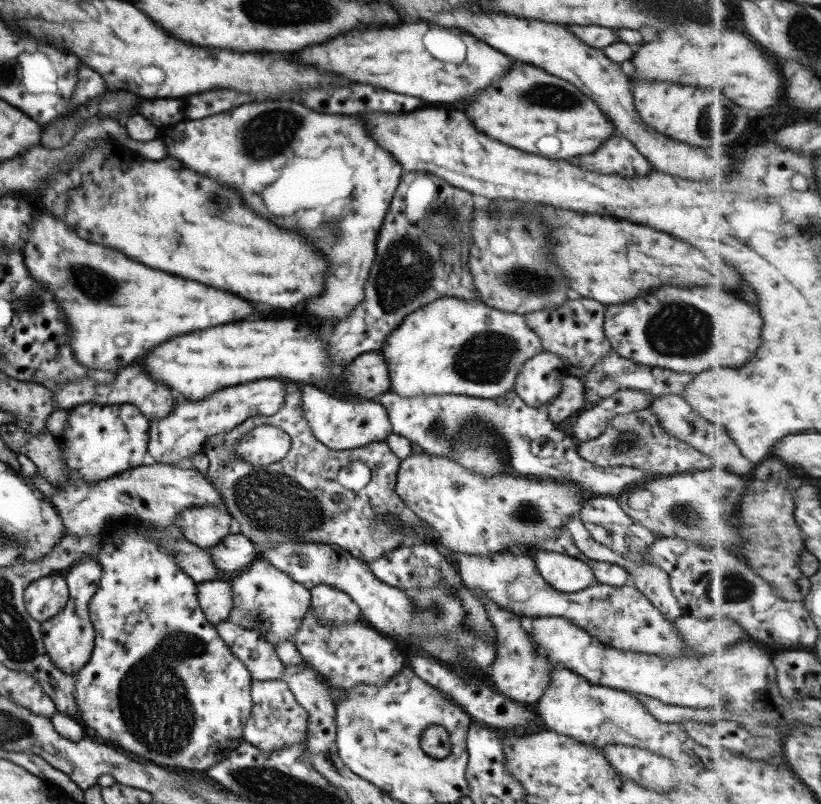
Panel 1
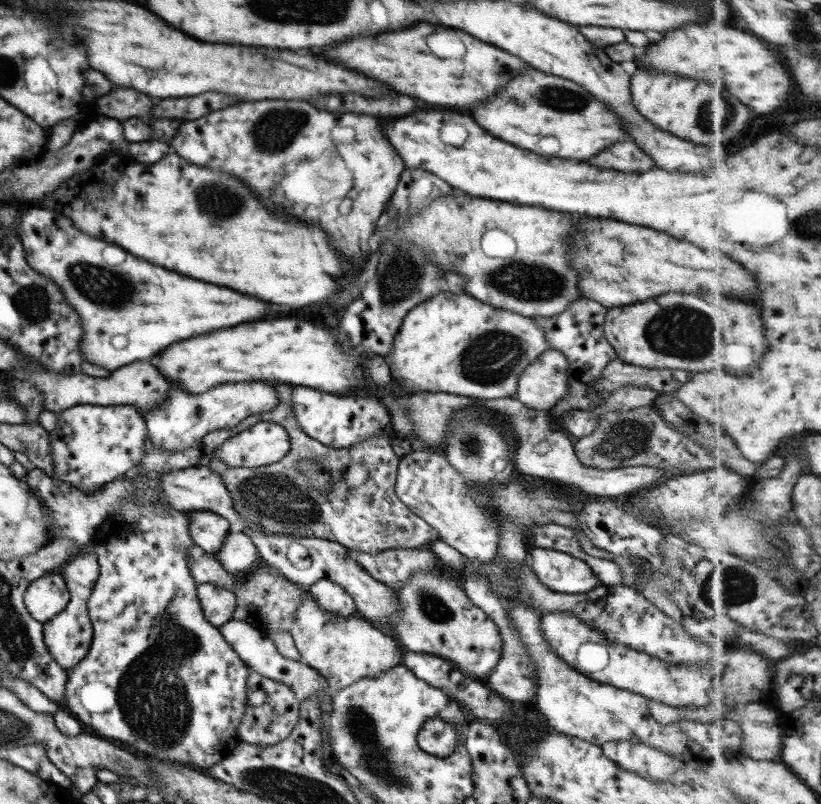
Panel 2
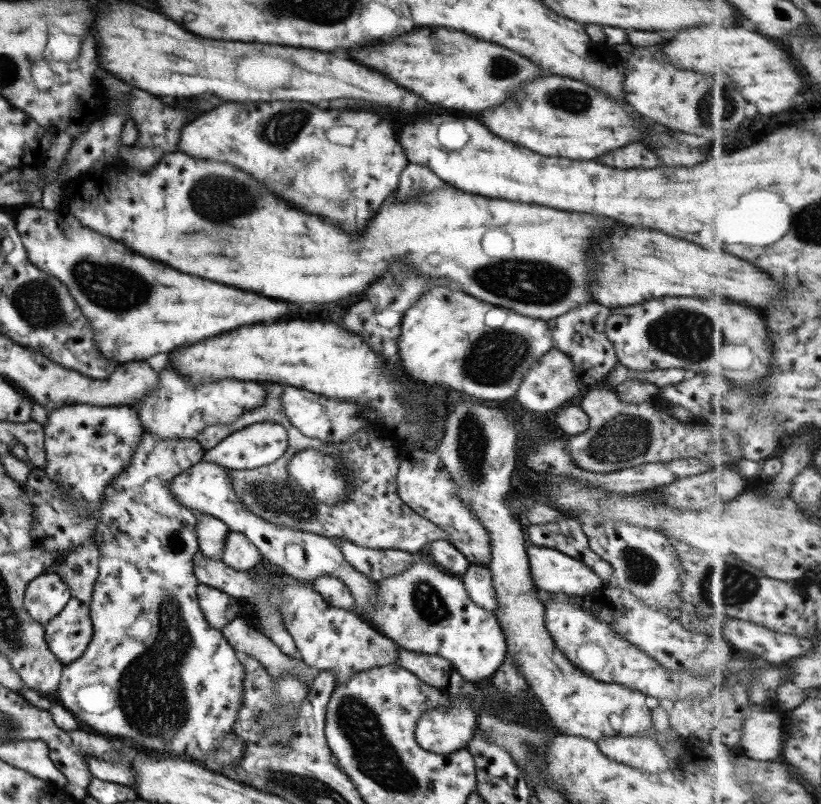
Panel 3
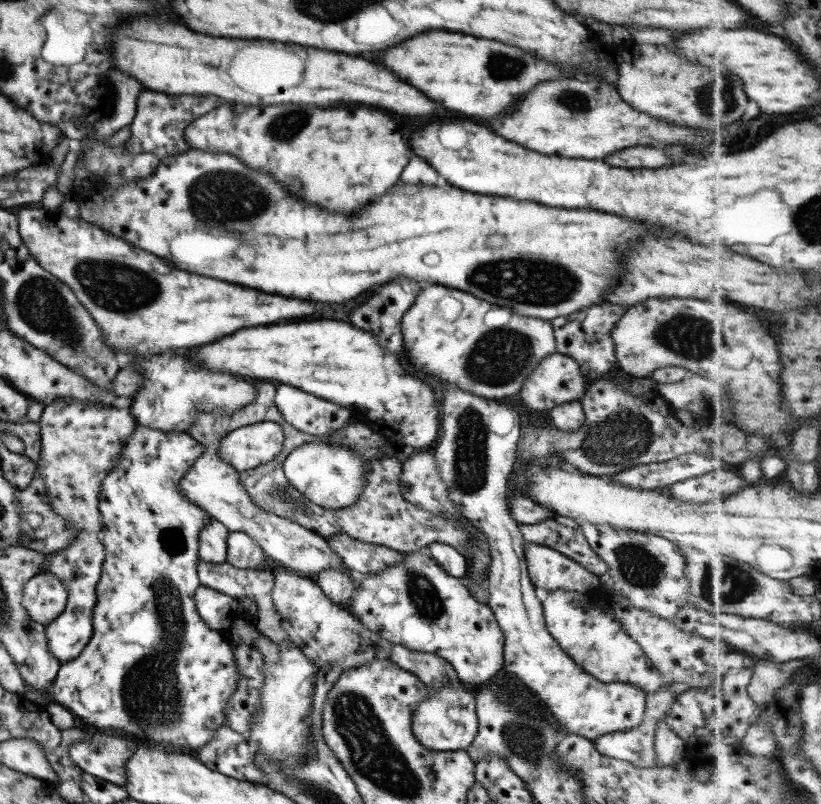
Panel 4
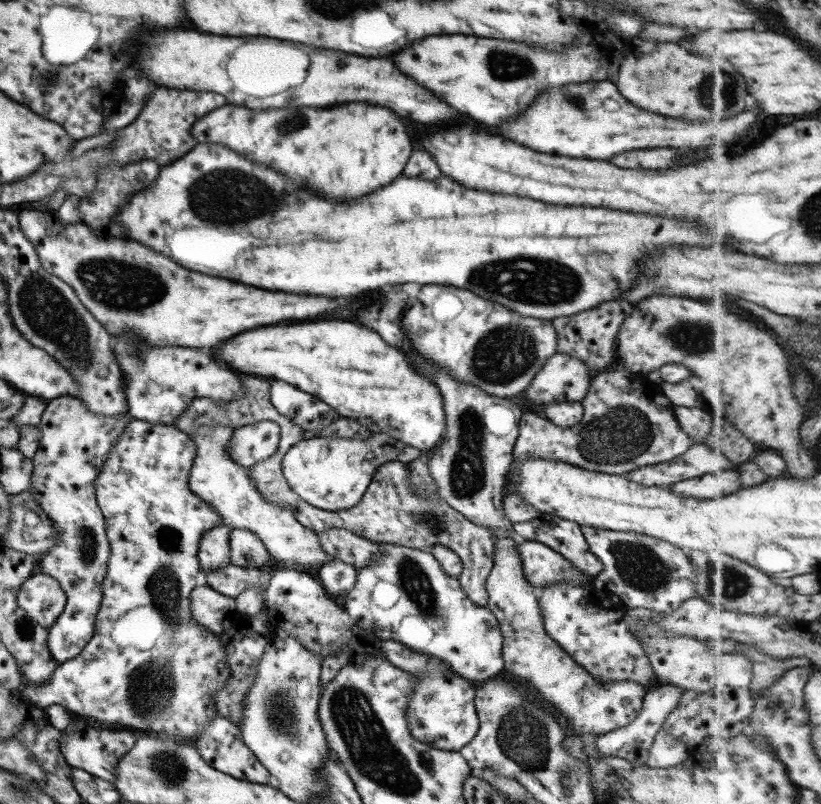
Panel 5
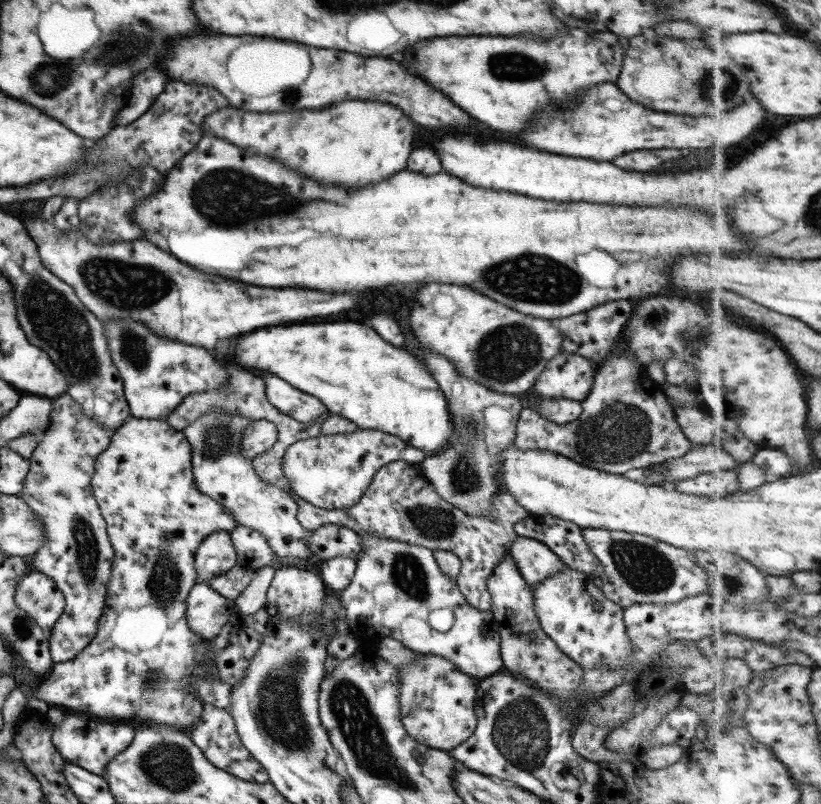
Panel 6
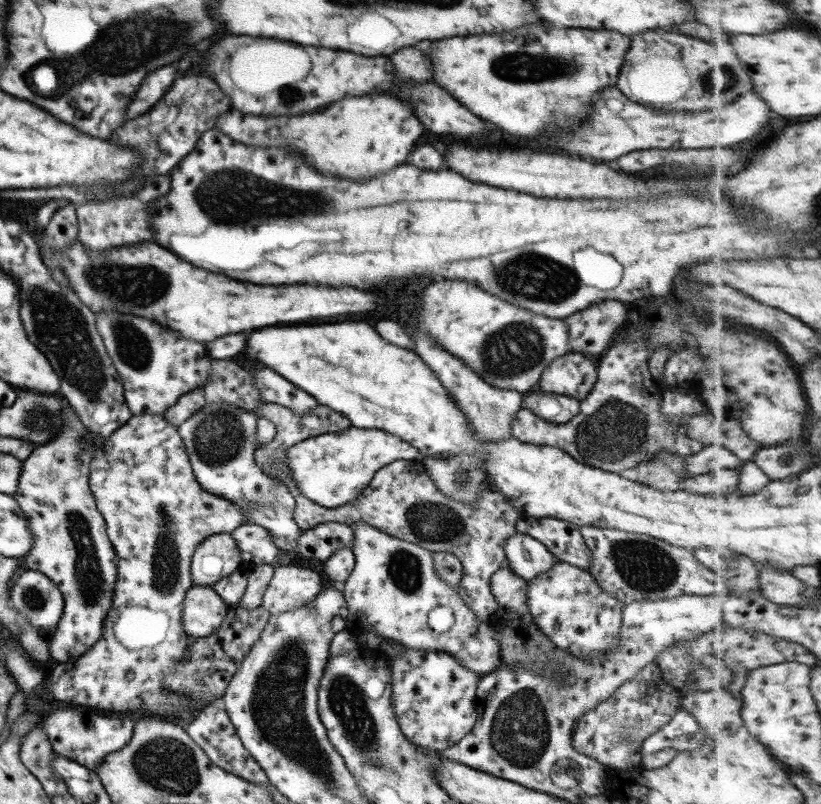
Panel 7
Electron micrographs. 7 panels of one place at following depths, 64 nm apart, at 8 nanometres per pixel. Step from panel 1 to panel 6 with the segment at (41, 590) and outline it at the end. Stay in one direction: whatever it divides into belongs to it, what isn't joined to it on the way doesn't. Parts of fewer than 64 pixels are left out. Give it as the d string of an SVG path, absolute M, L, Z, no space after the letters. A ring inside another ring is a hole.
M29 571L17 583L14 603L44 631L49 632L64 609L64 596L53 579Z

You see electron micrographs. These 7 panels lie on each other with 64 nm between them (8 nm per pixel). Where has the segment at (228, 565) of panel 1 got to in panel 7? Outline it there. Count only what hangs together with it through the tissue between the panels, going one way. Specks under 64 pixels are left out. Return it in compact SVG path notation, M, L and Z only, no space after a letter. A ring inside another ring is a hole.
M243 522L230 532L240 552L240 560L252 565L271 564L277 556L278 548L270 534L260 526Z

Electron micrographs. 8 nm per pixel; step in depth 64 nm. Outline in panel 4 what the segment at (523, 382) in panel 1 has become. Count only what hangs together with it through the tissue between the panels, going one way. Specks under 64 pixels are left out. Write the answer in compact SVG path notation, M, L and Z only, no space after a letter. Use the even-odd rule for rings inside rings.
M557 351L548 355L537 364L537 368L533 368L533 372L527 376L519 390L521 402L531 410L543 412L559 404L578 401L588 386L579 372L579 365L573 359Z

